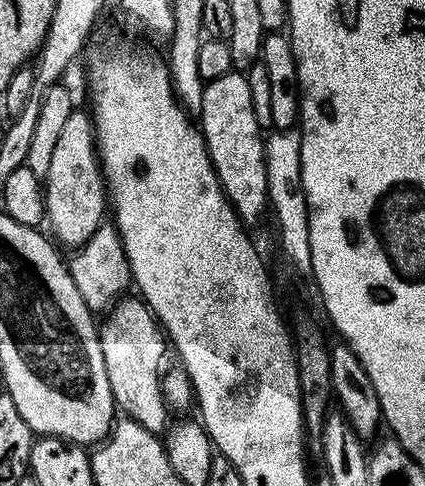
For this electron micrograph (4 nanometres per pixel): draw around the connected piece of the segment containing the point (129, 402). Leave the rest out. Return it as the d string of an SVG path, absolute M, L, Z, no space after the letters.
M123 297L118 300L106 312L105 318L99 327L99 340L101 341L101 353L105 357L105 373L109 373L109 389L115 398L115 406L126 418L137 421L145 429L159 433L168 426L169 408L163 402L163 385L161 372L163 364L163 343L165 347L165 332L150 307L143 302L142 298L127 299Z

